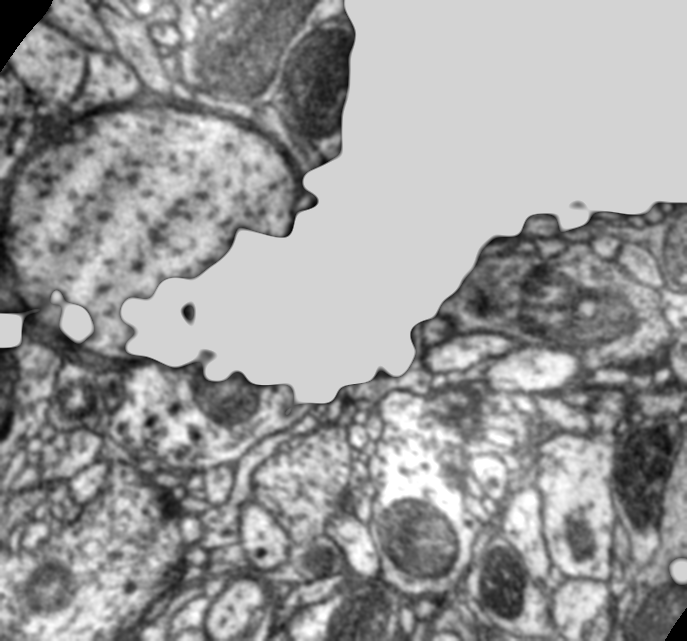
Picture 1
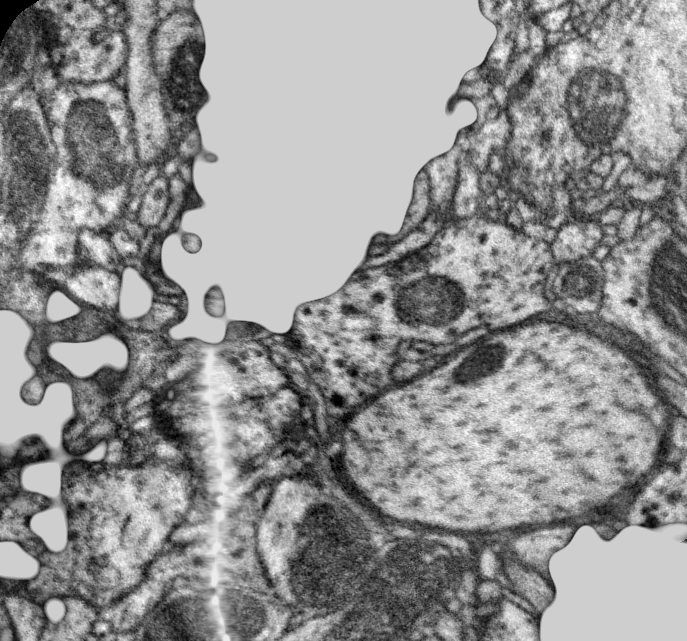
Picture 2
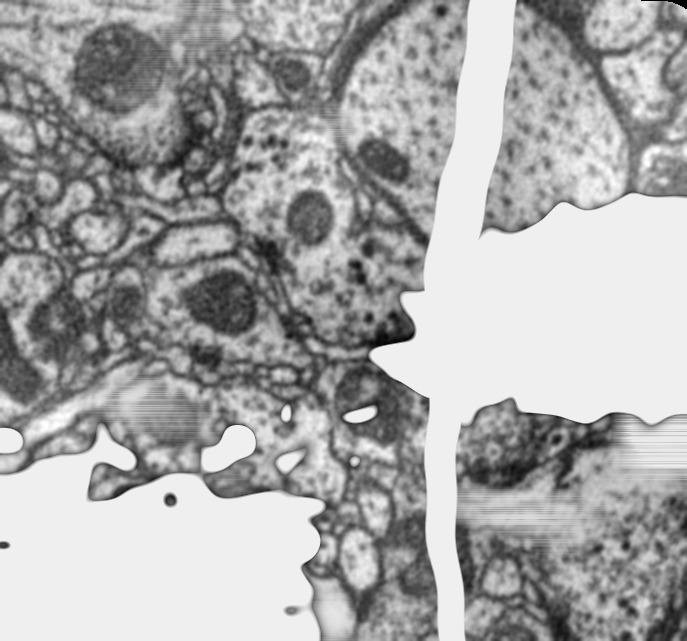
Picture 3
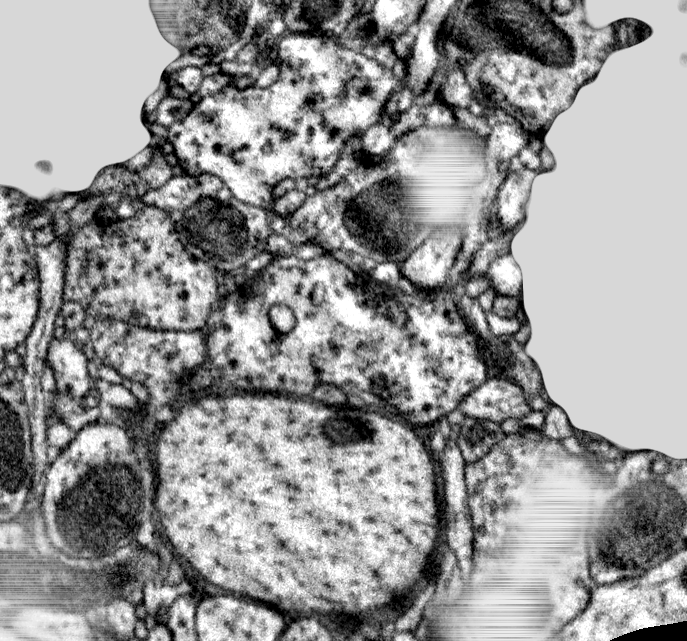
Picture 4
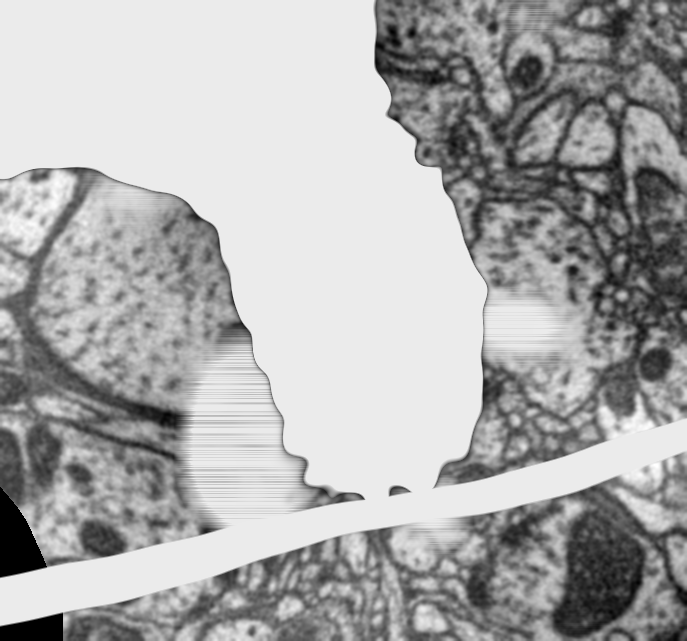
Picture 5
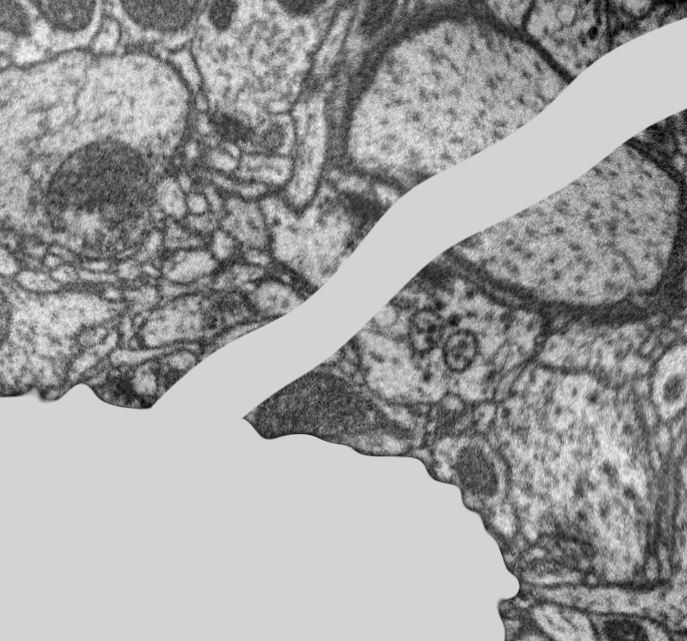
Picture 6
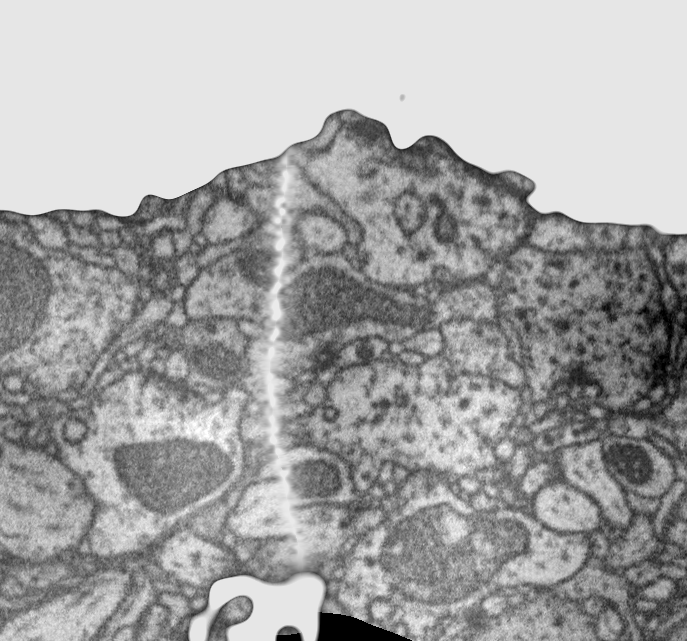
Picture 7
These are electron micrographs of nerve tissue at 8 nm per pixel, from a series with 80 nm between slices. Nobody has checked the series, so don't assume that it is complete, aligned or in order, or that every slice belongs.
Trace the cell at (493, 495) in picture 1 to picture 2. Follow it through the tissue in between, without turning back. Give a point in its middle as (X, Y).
(153, 207)

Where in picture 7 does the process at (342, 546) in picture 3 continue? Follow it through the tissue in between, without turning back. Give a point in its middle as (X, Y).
(562, 508)

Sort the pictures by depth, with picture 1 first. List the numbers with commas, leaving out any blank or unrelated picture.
1, 2, 3, 4, 5, 6, 7

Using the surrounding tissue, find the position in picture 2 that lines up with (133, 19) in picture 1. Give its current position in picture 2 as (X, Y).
(525, 601)

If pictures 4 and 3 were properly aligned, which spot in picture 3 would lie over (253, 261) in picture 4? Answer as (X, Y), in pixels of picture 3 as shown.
(359, 356)

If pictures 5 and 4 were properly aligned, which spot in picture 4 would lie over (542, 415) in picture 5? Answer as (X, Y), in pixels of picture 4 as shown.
(385, 103)

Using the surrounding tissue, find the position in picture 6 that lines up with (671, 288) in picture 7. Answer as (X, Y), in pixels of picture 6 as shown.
(660, 416)

